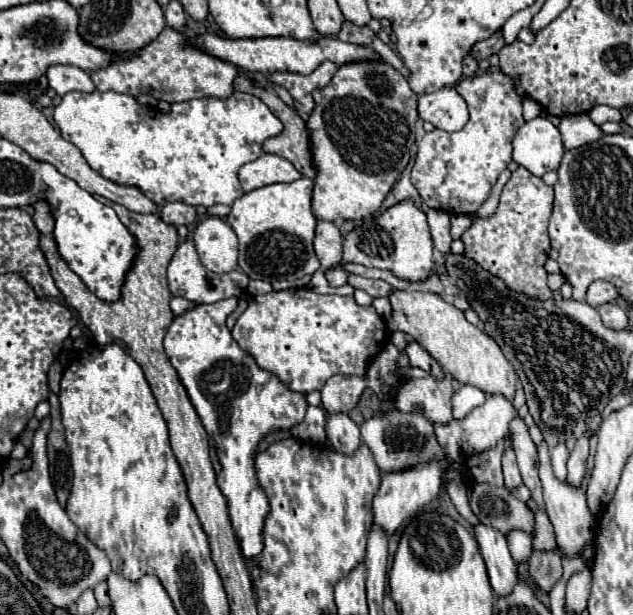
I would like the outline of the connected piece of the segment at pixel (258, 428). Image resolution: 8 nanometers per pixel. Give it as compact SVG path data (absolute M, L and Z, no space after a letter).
M231 297L213 305L197 305L185 315L175 317L165 335L165 351L215 445L221 463L217 487L227 499L229 521L241 553L251 561L259 557L265 547L263 529L269 517L269 499L257 481L255 453L269 431L293 429L303 421L307 399L305 393L291 391L277 375L261 369L255 359L235 343L225 319L235 311L237 304L238 299Z

